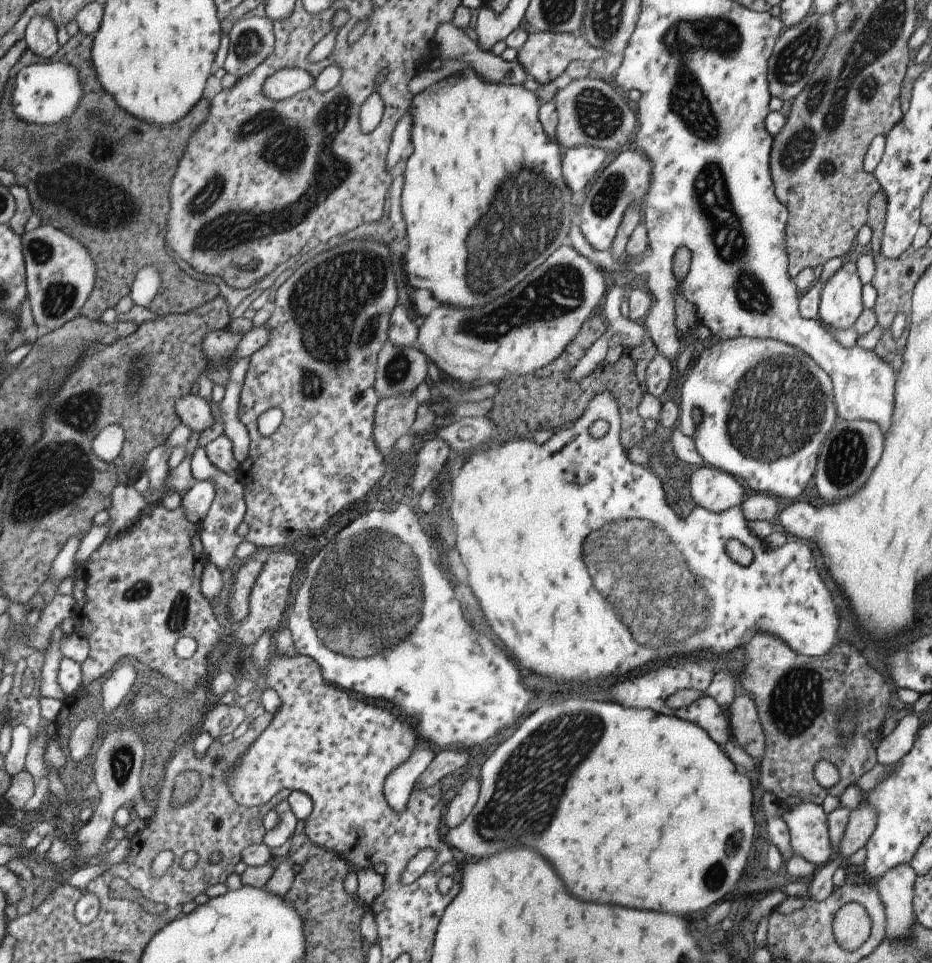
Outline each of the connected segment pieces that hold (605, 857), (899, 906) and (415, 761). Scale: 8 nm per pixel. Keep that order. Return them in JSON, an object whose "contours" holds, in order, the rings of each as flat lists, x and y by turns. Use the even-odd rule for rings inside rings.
{"contours":[[[565,698,561,702,551,702,539,706,535,712,525,716,515,732,505,738,481,764,479,768,479,800,473,806,465,820,456,827,447,830,446,841,469,858,487,858,505,848,531,848,537,854,545,856,547,862,555,868,563,886,575,894,573,898,597,904,617,904,637,910,657,910,669,914,693,914,705,910,717,900,727,899,731,888,745,868,747,854,755,834,755,822,751,812,751,782,743,770,734,765,721,753,719,745,696,724,683,719,662,715,651,709,623,708,613,702,591,702,585,698]],[[903,863,887,870,874,882,884,906,886,916,884,936,887,939,904,939,910,935,910,926,915,921,912,911,912,886,915,877,914,870,907,863]],[[418,740,417,747,410,757,385,777,381,789,383,799,394,811,399,812,405,808,417,777,429,766,437,752,437,748,427,741]]]}

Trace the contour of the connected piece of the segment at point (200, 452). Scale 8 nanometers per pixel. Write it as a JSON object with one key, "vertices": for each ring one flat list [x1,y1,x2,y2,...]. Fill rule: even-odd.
{"vertices":[[197,447,189,456,190,473,197,481,208,480,214,484,214,497,209,505,207,514,201,522,201,532,198,534,203,550,207,553,207,558,219,570,223,570,229,566,234,557,233,551,235,546,239,544,244,537,235,533,239,522,243,521,246,509,243,497,242,486,235,476,229,476,222,470,216,469,206,457,203,447]]}

